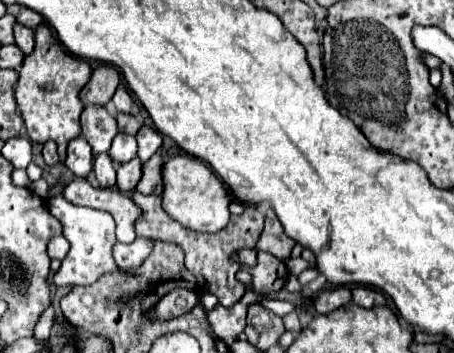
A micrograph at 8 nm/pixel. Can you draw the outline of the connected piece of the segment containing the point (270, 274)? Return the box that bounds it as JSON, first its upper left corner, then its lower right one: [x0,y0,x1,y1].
[248,250,288,294]

